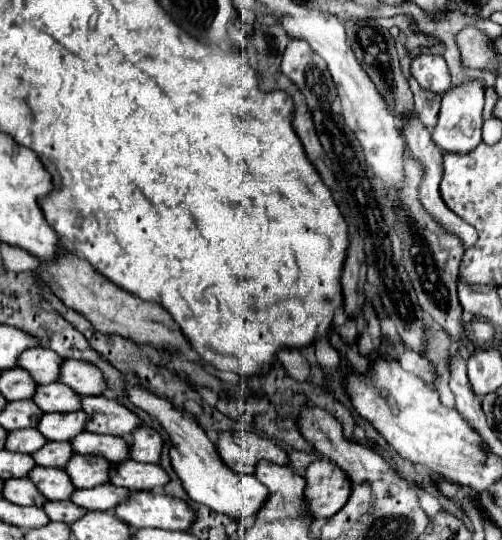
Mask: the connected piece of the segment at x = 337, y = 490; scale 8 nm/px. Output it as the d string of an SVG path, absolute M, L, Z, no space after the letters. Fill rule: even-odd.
M320 458L306 468L308 510L314 518L334 516L350 498L352 482L334 462Z

